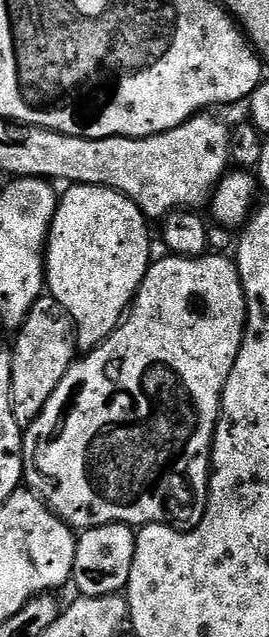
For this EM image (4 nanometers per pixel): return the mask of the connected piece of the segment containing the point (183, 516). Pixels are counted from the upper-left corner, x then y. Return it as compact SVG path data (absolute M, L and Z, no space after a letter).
M166 254L163 260L155 259L132 307L123 321L109 338L100 346L89 349L83 358L75 359L68 374L52 390L48 406L40 410L33 422L25 429L22 438L24 484L29 491L37 494L60 519L75 530L85 530L105 524L168 524L183 530L197 526L206 513L206 499L210 493L210 450L214 447L214 427L222 410L222 391L232 374L232 366L240 354L242 336L246 333L246 295L237 263L226 256L180 256Z

